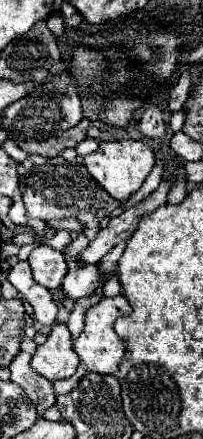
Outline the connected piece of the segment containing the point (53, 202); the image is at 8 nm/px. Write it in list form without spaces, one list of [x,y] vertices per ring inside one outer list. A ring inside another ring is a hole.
[[[63,157],[49,159],[45,165],[39,165],[27,171],[21,181],[21,195],[27,209],[27,217],[31,219],[77,219],[83,225],[83,233],[97,233],[101,229],[101,219],[109,217],[119,203],[85,171],[81,161],[67,161]]]

